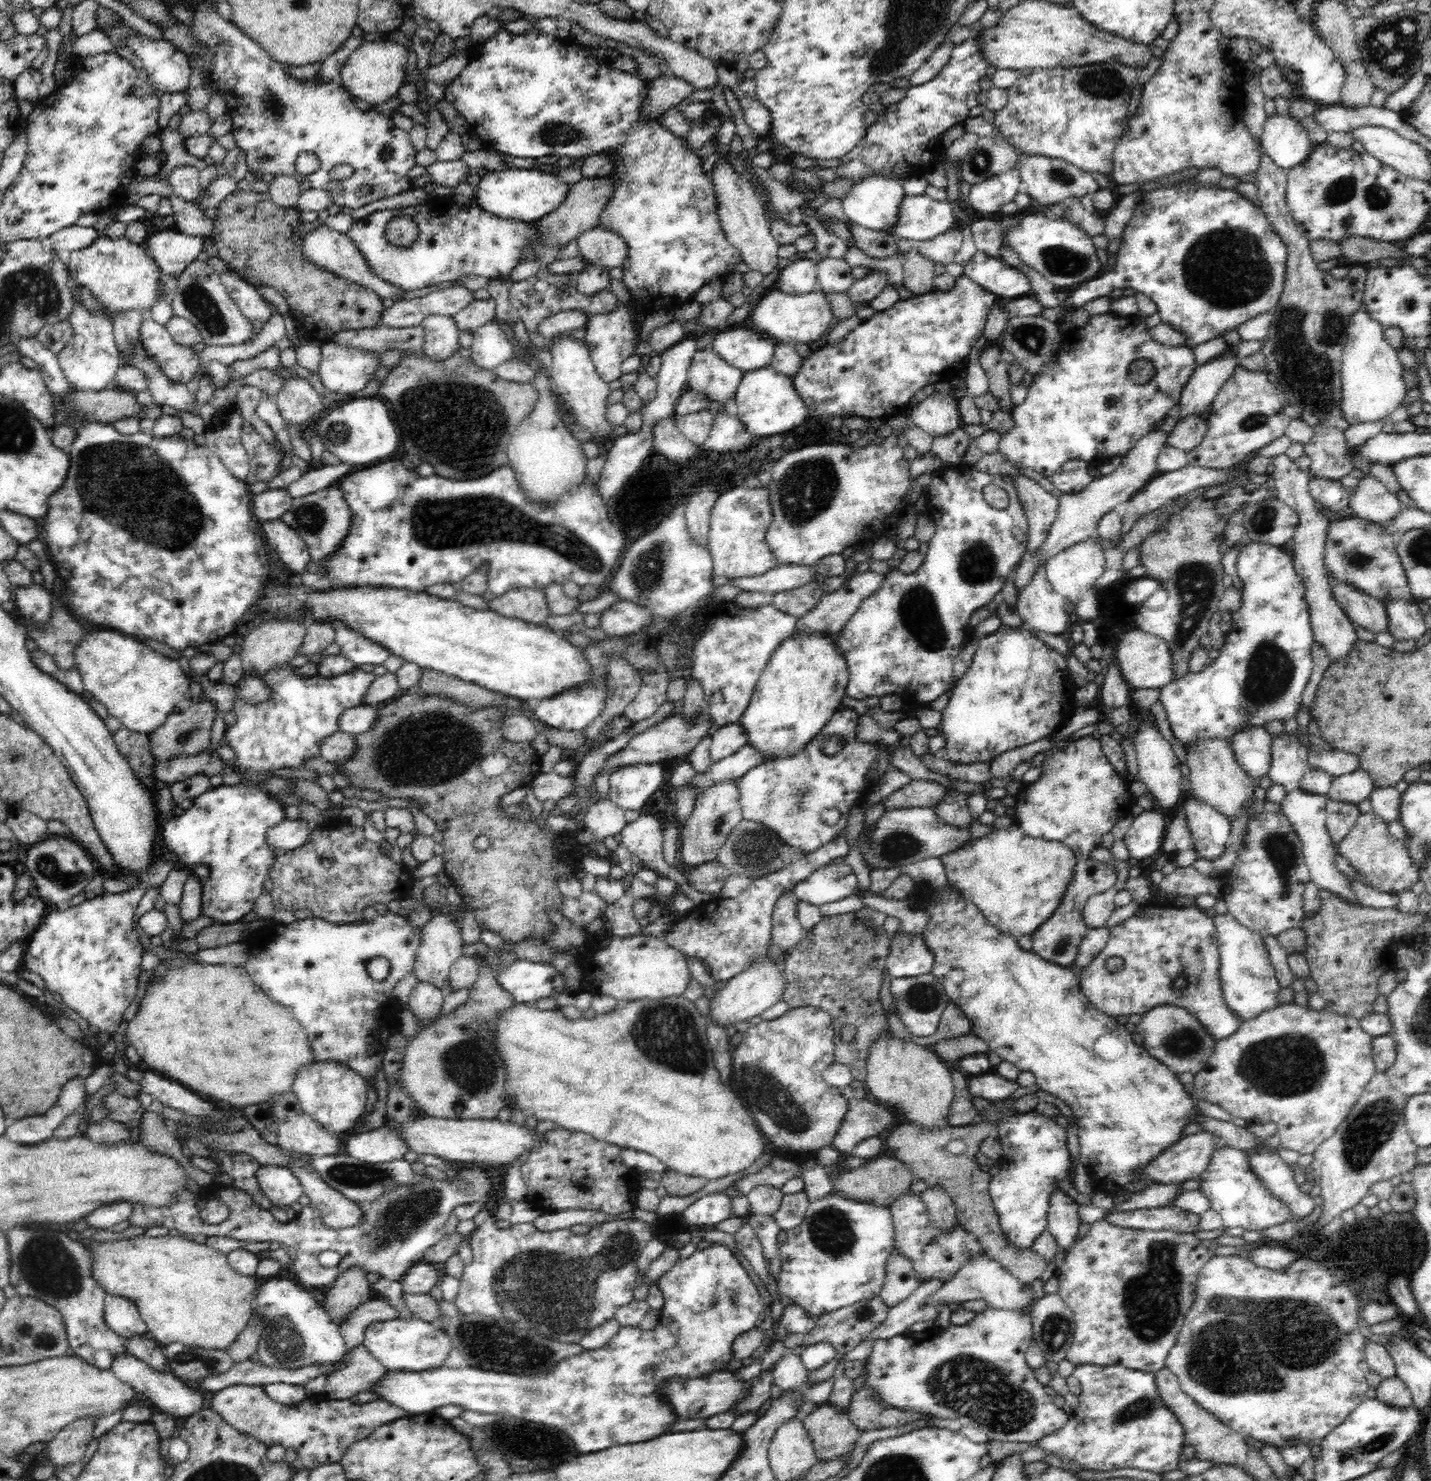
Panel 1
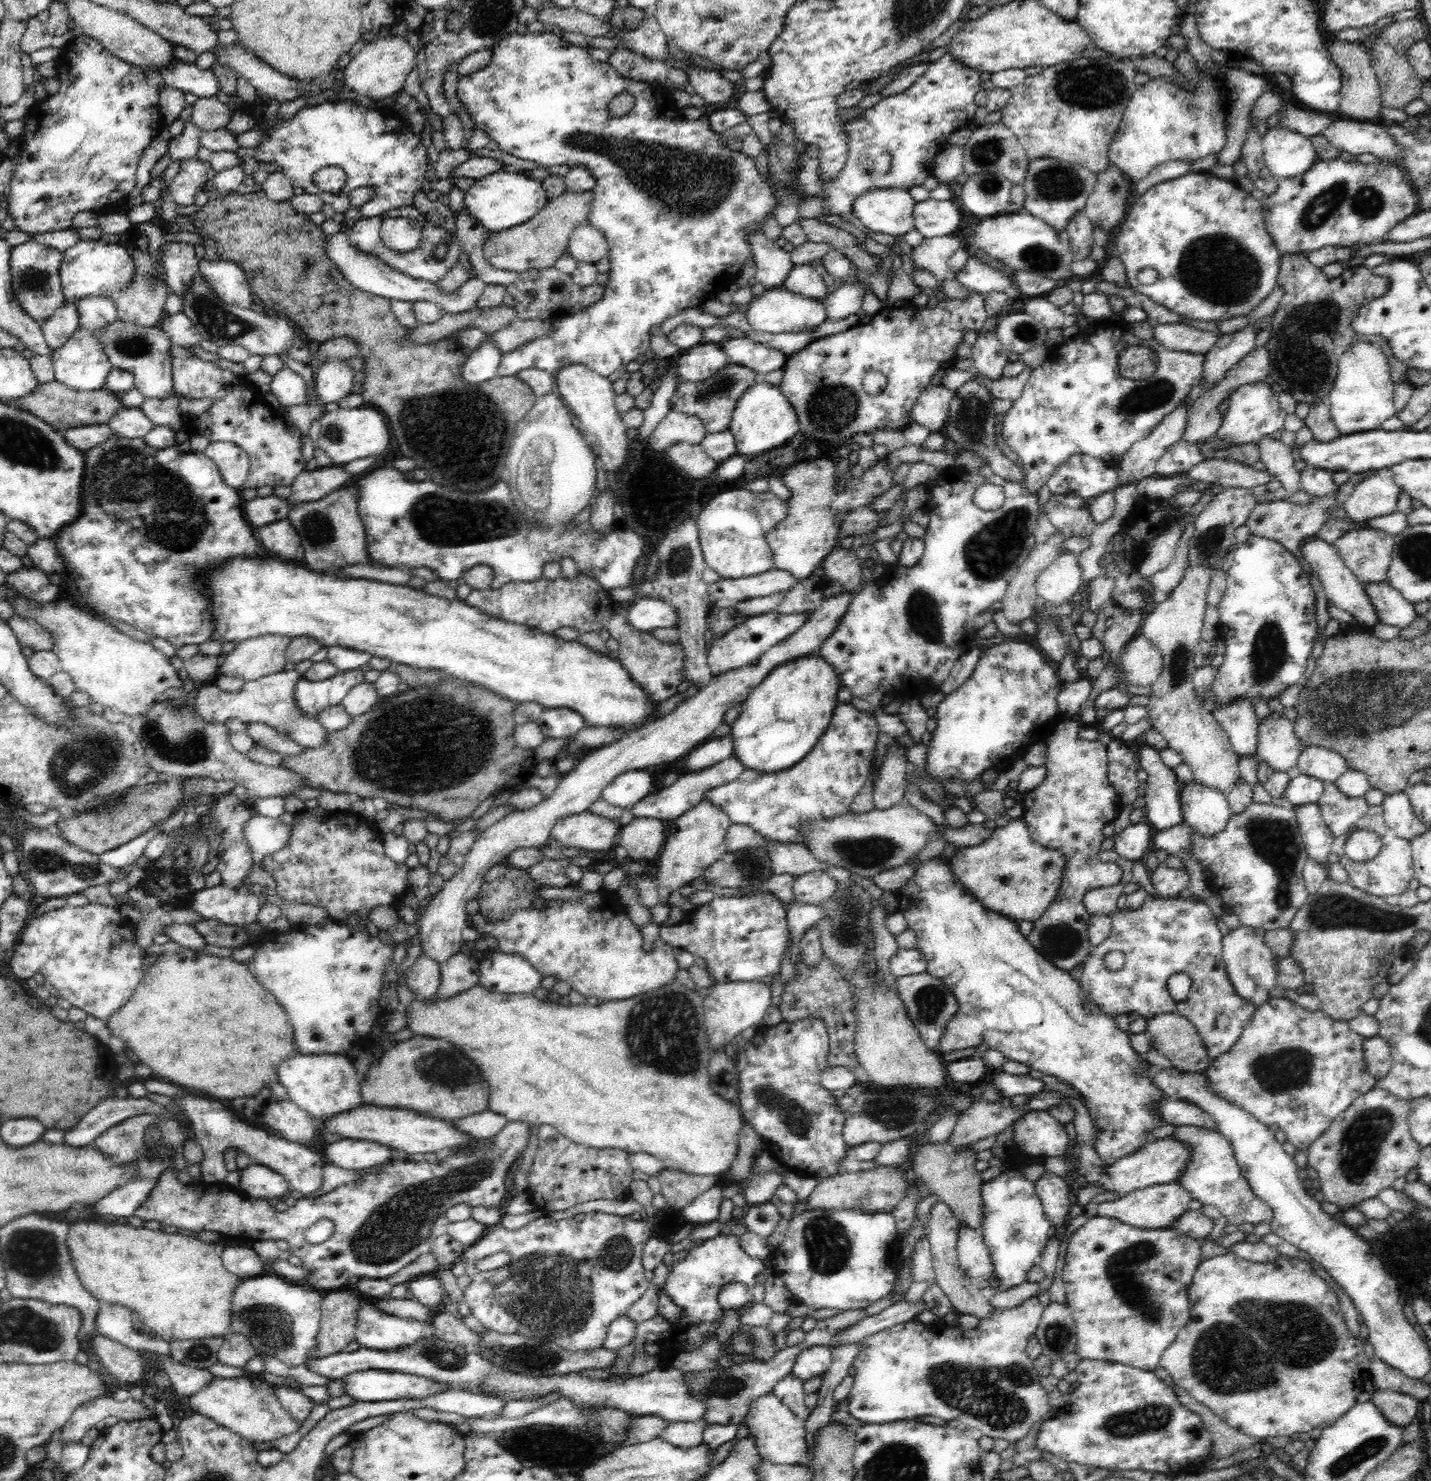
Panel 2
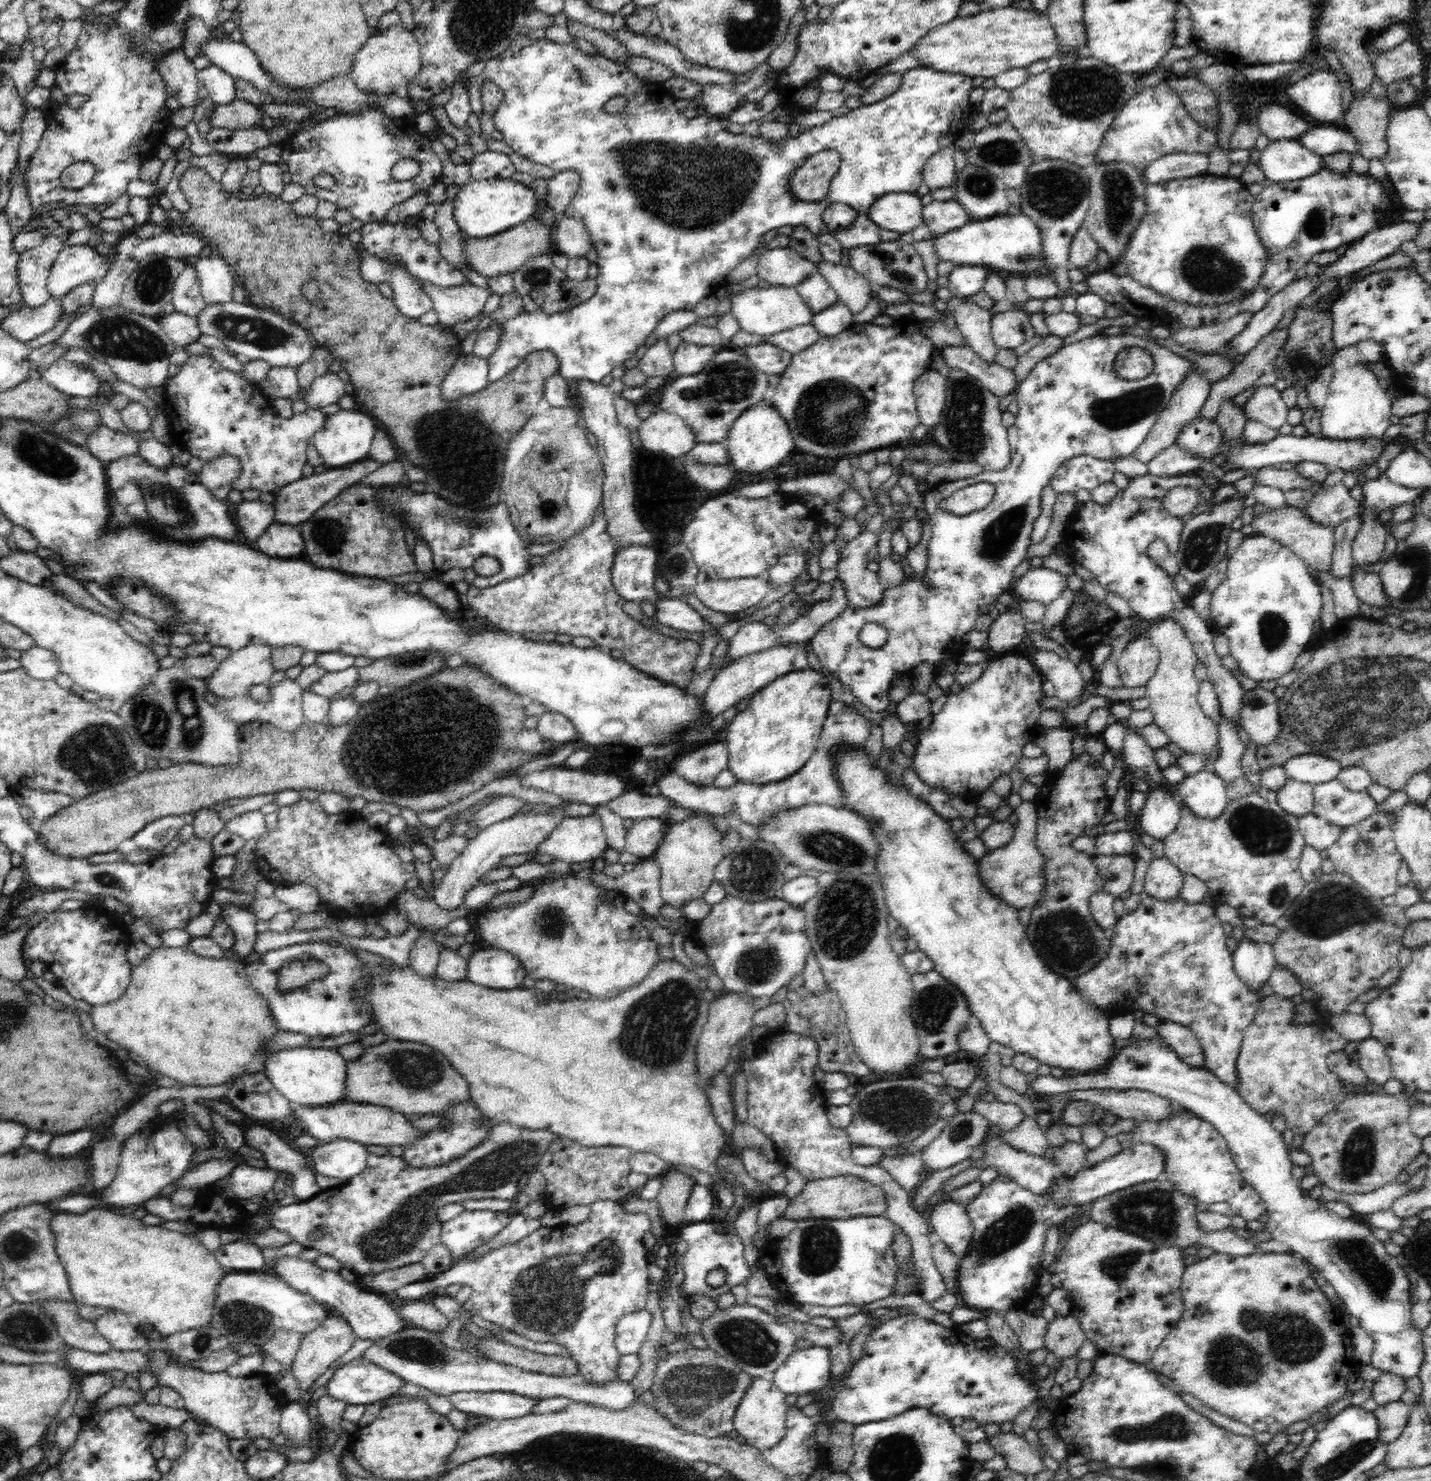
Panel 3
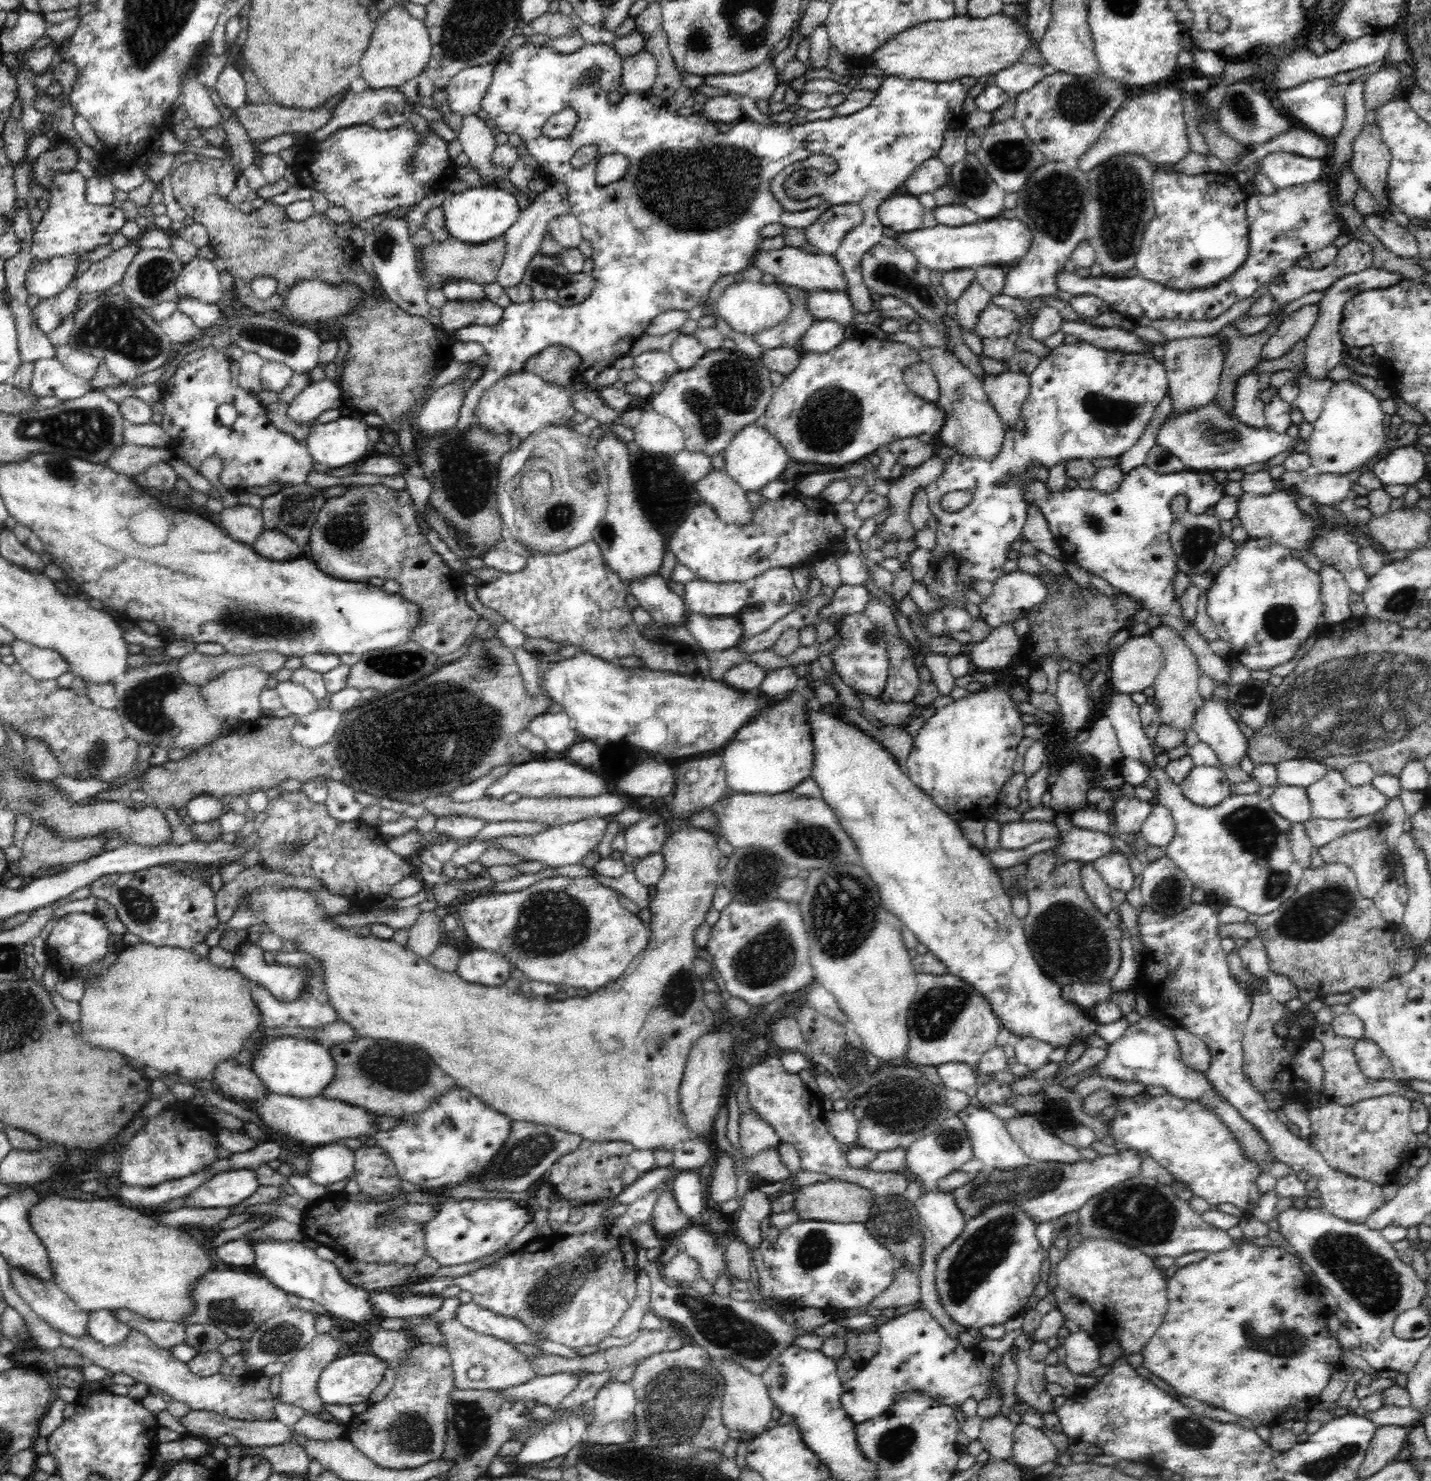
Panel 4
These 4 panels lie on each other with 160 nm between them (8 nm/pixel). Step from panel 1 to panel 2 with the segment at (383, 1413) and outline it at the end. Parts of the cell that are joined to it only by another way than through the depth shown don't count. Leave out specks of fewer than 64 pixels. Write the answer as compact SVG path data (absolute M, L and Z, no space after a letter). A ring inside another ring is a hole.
M217 1377L206 1385L203 1390L190 1396L188 1404L192 1411L212 1418L220 1426L253 1443L274 1442L282 1436L290 1436L298 1432L302 1426L302 1421L292 1419L292 1415L280 1405L276 1397L276 1387L262 1379Z

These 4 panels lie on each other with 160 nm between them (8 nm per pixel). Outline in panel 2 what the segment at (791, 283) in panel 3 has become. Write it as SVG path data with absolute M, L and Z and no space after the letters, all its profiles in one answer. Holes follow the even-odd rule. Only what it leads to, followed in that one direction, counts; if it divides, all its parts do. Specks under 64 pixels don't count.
M760 227L747 234L747 243L757 268L757 282L766 289L782 286L788 273L796 266L790 261L790 252L769 240Z

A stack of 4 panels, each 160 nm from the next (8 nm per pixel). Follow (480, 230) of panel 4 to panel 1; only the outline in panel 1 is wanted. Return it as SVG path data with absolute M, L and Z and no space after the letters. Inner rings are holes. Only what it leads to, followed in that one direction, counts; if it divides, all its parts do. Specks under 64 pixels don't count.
M512 166L501 171L485 172L476 188L475 197L478 205L492 215L532 222L554 212L566 200L570 188L558 175L534 168L519 169Z

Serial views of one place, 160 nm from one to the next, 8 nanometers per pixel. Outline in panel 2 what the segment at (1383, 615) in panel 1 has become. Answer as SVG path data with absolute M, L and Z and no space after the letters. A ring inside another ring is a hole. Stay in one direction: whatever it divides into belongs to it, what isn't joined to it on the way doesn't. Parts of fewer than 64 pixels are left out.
M1315 535L1304 539L1308 540L1300 547L1300 550L1306 562L1312 568L1312 572L1320 579L1327 600L1334 604L1336 608L1350 612L1357 622L1363 626L1373 627L1375 624L1378 624L1378 613L1376 613L1370 597L1366 594L1364 584L1359 583L1354 573L1344 564L1337 548L1332 543L1315 538Z

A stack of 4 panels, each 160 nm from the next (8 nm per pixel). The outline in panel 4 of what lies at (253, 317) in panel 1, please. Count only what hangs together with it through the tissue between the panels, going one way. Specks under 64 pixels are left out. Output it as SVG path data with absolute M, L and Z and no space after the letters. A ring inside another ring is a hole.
M195 259L184 264L176 278L176 292L180 298L196 298L206 305L217 305L224 298L220 283L221 265L210 259Z

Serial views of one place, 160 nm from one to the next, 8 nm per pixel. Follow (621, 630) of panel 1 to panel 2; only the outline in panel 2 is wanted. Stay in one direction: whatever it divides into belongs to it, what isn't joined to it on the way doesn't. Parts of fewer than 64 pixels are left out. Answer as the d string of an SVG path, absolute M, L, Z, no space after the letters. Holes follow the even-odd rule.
M637 598L625 612L629 625L640 632L676 627L679 621L677 610L660 599Z

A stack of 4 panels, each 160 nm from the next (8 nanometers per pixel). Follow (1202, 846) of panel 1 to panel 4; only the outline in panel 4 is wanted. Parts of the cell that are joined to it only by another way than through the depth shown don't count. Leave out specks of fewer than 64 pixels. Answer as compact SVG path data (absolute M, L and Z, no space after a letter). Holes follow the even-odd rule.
M1194 766L1179 786L1189 802L1213 808L1231 796L1231 784L1231 780L1221 768Z

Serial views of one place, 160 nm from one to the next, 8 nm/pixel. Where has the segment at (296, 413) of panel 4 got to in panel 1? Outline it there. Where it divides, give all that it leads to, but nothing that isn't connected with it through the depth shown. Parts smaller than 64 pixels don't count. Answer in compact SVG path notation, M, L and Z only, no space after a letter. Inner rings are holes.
M331 341L325 342L318 373L321 382L332 392L353 397L381 368L382 353L339 346Z

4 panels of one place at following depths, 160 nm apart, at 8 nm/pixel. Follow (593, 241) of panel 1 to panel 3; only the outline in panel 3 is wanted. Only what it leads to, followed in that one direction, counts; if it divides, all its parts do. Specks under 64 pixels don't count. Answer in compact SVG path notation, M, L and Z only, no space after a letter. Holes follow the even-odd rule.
M566 214L557 220L555 248L556 253L565 254L569 258L585 257L590 250L596 250L586 225Z

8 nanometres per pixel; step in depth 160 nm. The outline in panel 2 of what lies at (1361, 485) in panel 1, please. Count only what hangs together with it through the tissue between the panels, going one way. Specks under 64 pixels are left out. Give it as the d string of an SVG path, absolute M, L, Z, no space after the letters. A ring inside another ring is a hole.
M1388 466L1373 471L1372 476L1362 478L1342 506L1352 521L1363 521L1377 516L1391 517L1397 511L1399 494L1402 492L1393 479Z

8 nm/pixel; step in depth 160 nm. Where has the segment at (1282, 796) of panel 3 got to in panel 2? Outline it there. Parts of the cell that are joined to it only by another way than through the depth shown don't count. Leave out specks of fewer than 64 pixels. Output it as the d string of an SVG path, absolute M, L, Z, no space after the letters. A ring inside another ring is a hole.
M1294 773L1283 798L1286 802L1290 802L1292 808L1295 808L1296 806L1316 804L1324 792L1323 780Z

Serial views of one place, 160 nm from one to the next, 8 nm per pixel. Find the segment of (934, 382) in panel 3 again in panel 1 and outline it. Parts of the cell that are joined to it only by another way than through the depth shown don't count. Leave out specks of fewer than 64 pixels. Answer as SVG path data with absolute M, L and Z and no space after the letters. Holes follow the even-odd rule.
M932 393L913 408L909 420L933 438L947 436L962 426L958 404L950 393Z

